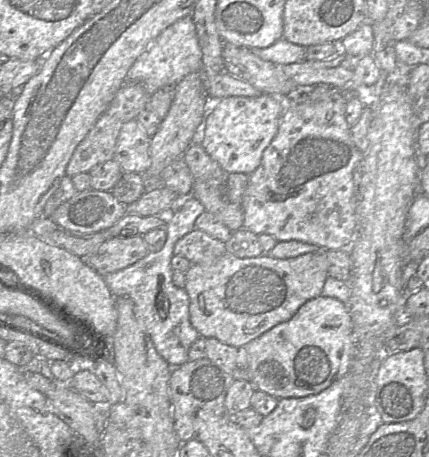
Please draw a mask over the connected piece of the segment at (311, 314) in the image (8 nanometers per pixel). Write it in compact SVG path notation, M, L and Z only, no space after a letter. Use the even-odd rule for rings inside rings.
M320 295L306 301L291 319L275 325L244 347L248 354L250 382L255 389L277 399L316 395L347 376L355 353L353 323L346 304Z

